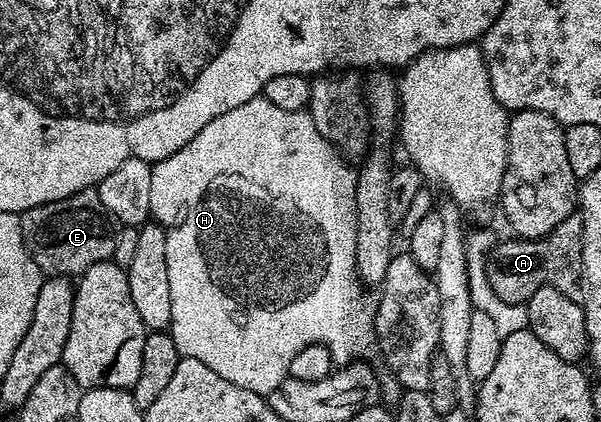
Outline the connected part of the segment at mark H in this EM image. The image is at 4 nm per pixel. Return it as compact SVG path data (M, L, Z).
M262 96L232 108L217 120L209 120L189 144L165 160L154 163L149 180L149 204L151 218L165 228L165 264L169 264L169 296L173 296L173 316L169 333L173 344L177 344L180 355L201 360L213 368L217 376L225 376L229 384L245 388L249 392L267 395L287 377L289 360L309 344L320 342L329 348L329 356L335 364L346 364L362 359L376 345L375 311L373 302L363 295L364 283L355 271L355 249L357 248L357 216L355 215L356 171L352 163L335 149L313 124L307 110L287 112L269 104Z

